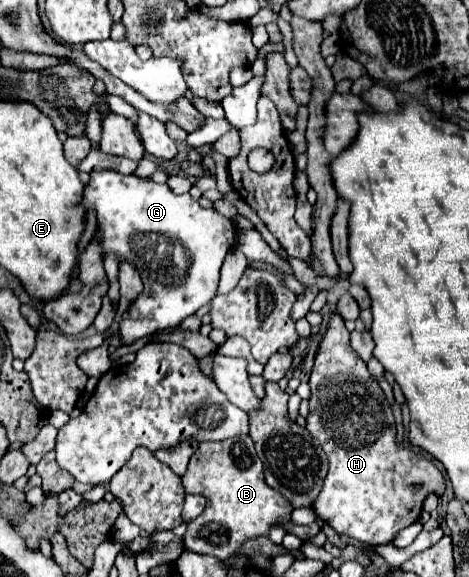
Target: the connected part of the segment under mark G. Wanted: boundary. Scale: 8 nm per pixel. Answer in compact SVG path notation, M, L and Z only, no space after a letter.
M113 169L93 171L83 191L85 193L81 199L81 207L85 211L95 211L101 253L115 253L119 261L131 263L143 277L149 277L147 292L142 292L123 313L123 321L119 325L121 343L133 343L159 329L177 327L185 317L193 315L199 307L207 305L217 295L219 269L225 255L235 247L237 235L233 223L227 217L219 215L215 209L203 209L197 201L191 199L189 193L175 195L167 185L159 185L151 179L139 179L135 175L123 175Z

